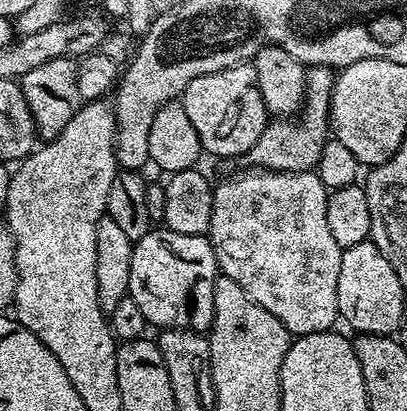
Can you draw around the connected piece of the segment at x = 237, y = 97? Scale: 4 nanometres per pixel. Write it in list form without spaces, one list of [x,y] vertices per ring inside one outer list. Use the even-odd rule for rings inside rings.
[[[251,64],[230,66],[221,72],[209,72],[189,80],[183,89],[181,101],[193,128],[197,128],[204,151],[219,158],[247,155],[249,148],[257,144],[257,136],[261,136],[269,121],[261,92],[257,88],[255,67]]]

